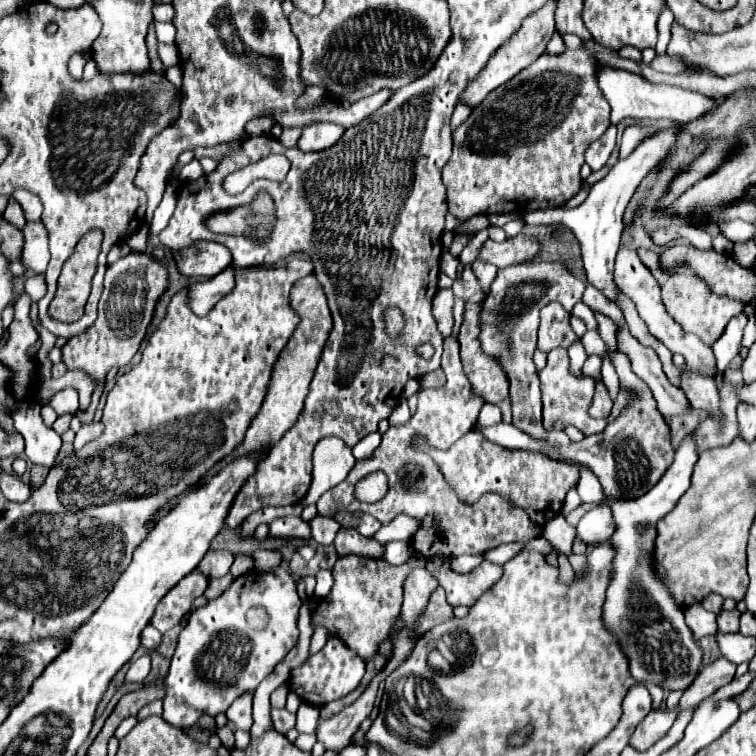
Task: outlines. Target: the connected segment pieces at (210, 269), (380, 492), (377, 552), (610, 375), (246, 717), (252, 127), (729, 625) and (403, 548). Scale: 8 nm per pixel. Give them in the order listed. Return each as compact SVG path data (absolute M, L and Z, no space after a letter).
M214 241L192 243L186 251L174 253L174 259L186 277L214 277L232 263L230 251Z
M374 472L366 475L366 479L360 479L356 489L354 489L354 497L358 501L368 501L374 503L378 499L382 499L388 491L388 479L383 472Z
M344 527L340 529L334 547L338 551L338 555L362 555L362 557L370 557L370 559L380 559L382 557L382 545L370 537L360 535L354 527Z
M603 358L601 367L601 377L613 401L616 400L619 393L619 378L608 358Z
M246 693L238 697L232 707L226 711L226 717L236 725L236 729L250 731L250 721L252 721L252 695Z
M260 117L260 119L252 119L248 125L246 125L246 133L248 135L268 135L270 129L274 125L274 119L270 117Z
M738 609L720 611L718 617L716 617L718 631L722 631L722 633L736 633L738 631L738 617L740 617L740 611Z
M391 541L384 545L383 560L391 565L399 566L407 562L411 556L409 541Z

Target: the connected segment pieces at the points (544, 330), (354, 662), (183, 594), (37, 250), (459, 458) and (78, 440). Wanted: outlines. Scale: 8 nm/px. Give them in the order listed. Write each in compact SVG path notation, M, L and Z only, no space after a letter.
M550 303L540 311L540 329L538 329L538 349L552 351L554 347L568 349L574 343L576 333L570 327L570 315L558 303Z
M330 637L328 643L318 653L310 655L302 667L296 667L292 671L290 685L292 693L296 693L302 701L322 707L330 701L342 699L344 695L352 693L360 685L362 675L364 675L364 661L354 651L350 651L338 637Z
M192 571L190 575L186 575L186 579L182 579L174 589L170 589L168 595L160 601L152 617L152 625L160 633L170 631L190 611L194 599L204 595L206 587L208 587L208 579L202 573Z
M28 221L24 227L24 251L22 251L22 263L28 271L42 273L48 265L50 253L48 253L48 239L46 229L40 221L32 223Z
M468 431L466 435L462 435L462 439L446 451L430 447L426 439L422 439L422 435L416 435L414 449L430 453L430 457L438 463L446 483L450 483L458 499L462 499L464 503L478 501L484 493L498 493L506 501L512 501L516 503L516 507L524 509L538 525L546 525L552 517L560 513L568 489L578 483L580 475L576 465L558 463L554 459L548 459L546 455L524 449L504 449L492 441L486 441L476 431Z
M102 423L82 425L82 427L80 427L80 431L76 433L73 441L74 451L80 451L86 443L94 441L94 439L96 439L96 437L100 437L100 435L102 435Z

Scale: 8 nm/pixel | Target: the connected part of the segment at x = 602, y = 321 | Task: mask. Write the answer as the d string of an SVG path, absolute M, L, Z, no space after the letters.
M594 313L594 315L596 315L596 321L598 323L597 330L601 338L608 345L608 350L614 351L617 347L615 323L606 317L606 315L600 315L600 313Z

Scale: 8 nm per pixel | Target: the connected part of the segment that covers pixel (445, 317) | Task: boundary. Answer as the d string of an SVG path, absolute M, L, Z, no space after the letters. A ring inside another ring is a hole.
M438 289L436 295L434 295L434 305L432 305L432 313L438 321L438 329L444 337L450 335L452 331L452 325L454 325L454 319L452 319L452 301L454 301L454 295L452 295L452 289Z

